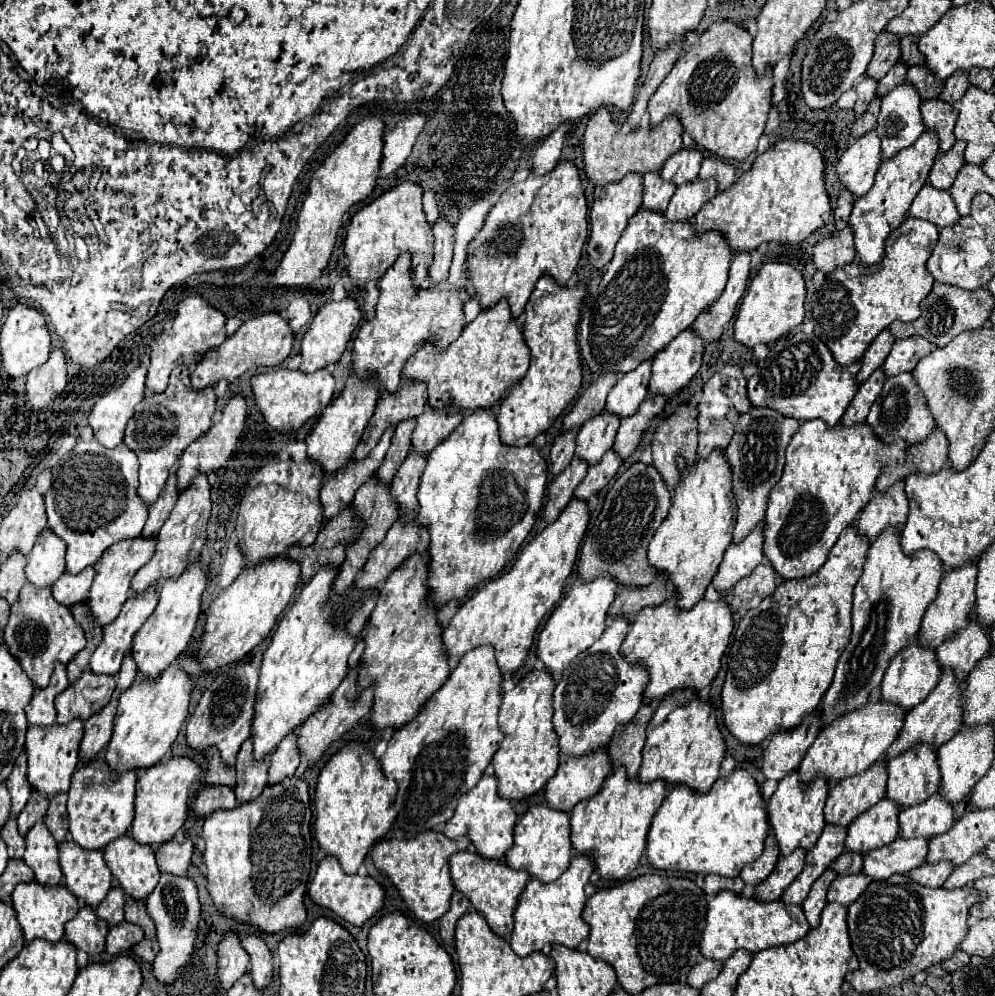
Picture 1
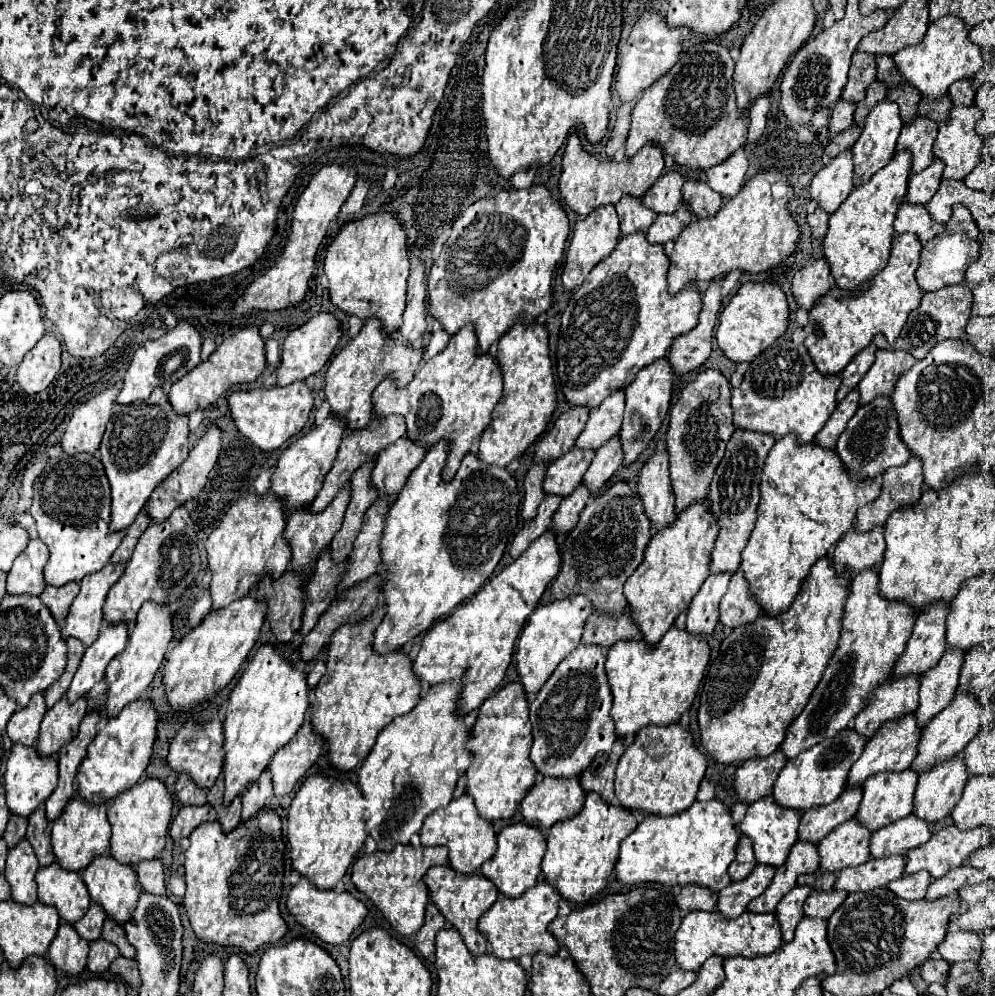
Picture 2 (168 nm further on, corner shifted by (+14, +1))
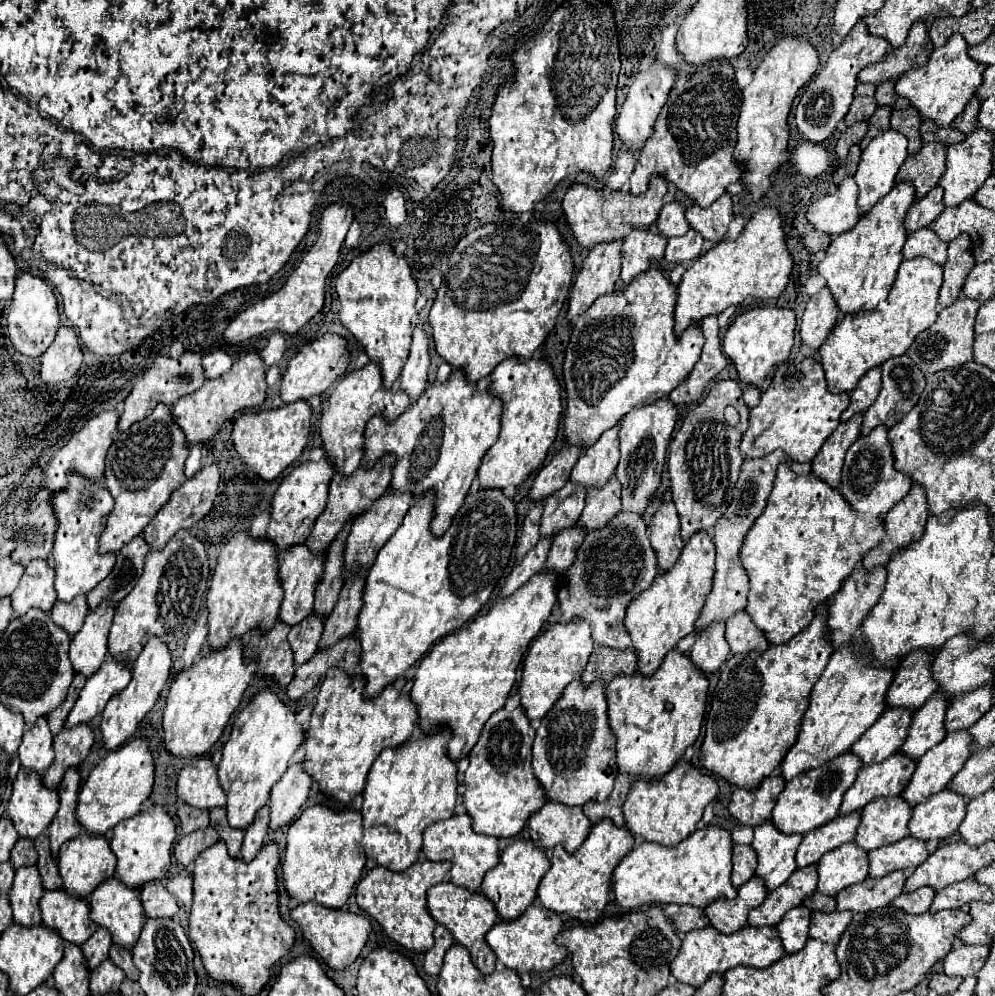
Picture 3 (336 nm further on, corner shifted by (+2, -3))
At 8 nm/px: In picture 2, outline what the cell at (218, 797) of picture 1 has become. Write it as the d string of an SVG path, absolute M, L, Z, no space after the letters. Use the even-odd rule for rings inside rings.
M208 803L192 805L192 807L184 805L184 807L180 807L178 815L172 821L170 835L178 843L182 837L188 837L200 823L206 823L206 821L216 821L216 811Z

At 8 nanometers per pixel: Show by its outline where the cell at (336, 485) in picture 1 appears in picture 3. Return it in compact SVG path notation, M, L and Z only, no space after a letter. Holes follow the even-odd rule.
M294 545L294 547L288 549L288 553L286 551L282 553L282 557L280 557L280 583L282 583L282 589L284 589L284 599L282 599L280 615L278 615L278 619L282 623L288 623L288 625L294 627L304 617L308 617L312 613L314 591L316 591L320 571L324 567L324 557L326 557L326 553L312 555L306 545Z

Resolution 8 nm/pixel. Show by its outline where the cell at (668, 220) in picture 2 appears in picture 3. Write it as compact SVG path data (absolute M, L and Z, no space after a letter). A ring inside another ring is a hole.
M692 229L684 237L672 237L672 239L668 239L664 259L668 263L690 263L700 255L702 241L704 239L700 237L700 233L696 233Z

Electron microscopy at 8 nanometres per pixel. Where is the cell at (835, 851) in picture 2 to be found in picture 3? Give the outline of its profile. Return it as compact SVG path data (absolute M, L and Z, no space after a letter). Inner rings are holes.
M844 843L834 851L828 851L818 865L818 893L836 895L838 891L860 883L868 877L868 853L856 849L856 845Z

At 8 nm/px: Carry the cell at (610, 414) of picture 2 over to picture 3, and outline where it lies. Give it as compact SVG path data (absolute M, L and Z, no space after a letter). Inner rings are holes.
M616 425L614 429L608 429L590 449L584 451L584 455L572 469L570 481L582 485L584 489L604 487L608 479L614 475L618 457L620 453L618 453L618 425Z

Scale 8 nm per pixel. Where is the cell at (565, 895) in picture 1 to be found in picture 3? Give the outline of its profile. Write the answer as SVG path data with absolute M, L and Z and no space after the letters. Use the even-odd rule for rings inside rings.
M538 901L532 903L532 907L526 909L524 915L520 915L516 921L500 921L496 923L488 935L486 935L486 943L488 947L492 947L492 951L496 953L496 957L512 971L520 973L542 973L542 971L550 971L554 969L558 963L562 963L562 959L566 957L566 949L554 945L556 935L562 929L562 921L556 913L540 907Z

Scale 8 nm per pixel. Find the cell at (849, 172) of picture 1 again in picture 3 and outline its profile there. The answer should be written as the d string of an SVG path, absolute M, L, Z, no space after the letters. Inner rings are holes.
M846 177L836 193L822 197L810 205L806 219L814 229L834 239L840 233L852 229L860 219L856 199L858 199L858 187L854 183L854 177Z

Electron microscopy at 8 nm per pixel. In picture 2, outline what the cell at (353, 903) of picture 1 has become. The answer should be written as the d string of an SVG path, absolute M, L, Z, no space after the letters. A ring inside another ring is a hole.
M302 877L290 889L286 907L296 917L298 923L302 923L314 935L318 935L324 943L332 943L332 945L348 941L348 937L354 933L354 929L364 921L364 917L368 913L366 905L360 899L356 899L352 893L336 891L336 889L318 889L306 877Z

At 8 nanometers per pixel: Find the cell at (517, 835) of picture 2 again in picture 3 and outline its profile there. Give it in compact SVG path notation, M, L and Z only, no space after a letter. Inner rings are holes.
M514 841L500 855L500 863L486 873L480 891L494 903L502 919L514 921L534 903L538 883L548 869L550 869L550 859L546 857L546 851L538 849L532 841Z

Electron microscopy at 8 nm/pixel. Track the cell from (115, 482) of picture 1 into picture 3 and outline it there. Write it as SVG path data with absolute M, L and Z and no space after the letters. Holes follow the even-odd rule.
M68 473L68 481L70 481L70 487L62 493L56 493L56 497L52 499L56 517L58 517L58 531L54 539L54 551L52 551L54 571L56 571L54 589L58 593L58 599L64 603L72 601L76 595L90 593L104 577L108 577L108 573L112 571L112 565L116 563L116 557L112 553L98 555L98 539L104 531L108 511L114 505L108 489L104 487L104 481L90 481L76 473Z

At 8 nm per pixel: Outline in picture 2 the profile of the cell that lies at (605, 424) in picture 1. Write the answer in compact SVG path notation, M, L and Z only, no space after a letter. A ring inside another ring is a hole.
M572 447L568 453L564 453L564 457L550 463L544 477L544 491L558 495L572 493L572 489L576 489L576 485L582 483L582 477L592 459L594 459L592 449Z

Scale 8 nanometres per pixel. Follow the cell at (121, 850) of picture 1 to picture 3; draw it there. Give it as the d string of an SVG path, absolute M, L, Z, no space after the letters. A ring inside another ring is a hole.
M116 877L106 879L90 897L90 919L98 925L110 931L112 941L120 947L132 949L132 945L136 945L136 937L140 937L140 929L144 927L144 909L140 905L140 893L138 889L128 889L126 885L122 885Z

